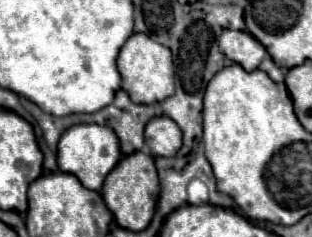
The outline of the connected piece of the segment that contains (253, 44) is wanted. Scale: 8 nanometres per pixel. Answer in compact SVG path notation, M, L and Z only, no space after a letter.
M223 31L219 37L219 49L227 59L239 63L245 71L255 71L267 53L265 47L247 31Z

